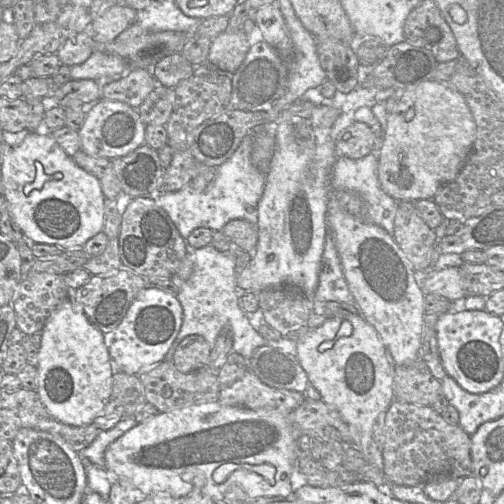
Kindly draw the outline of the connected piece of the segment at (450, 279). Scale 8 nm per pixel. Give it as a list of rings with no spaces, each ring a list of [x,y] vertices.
[[[441,254],[436,265],[430,269],[427,278],[421,283],[423,292],[439,294],[450,302],[468,296],[459,268],[465,264],[460,255]]]

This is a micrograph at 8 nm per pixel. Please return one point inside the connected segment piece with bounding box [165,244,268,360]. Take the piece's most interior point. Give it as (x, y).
(210, 296)

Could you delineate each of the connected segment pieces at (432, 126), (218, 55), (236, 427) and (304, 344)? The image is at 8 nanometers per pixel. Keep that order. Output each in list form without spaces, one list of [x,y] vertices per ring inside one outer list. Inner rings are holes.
[[[434,80],[406,89],[388,118],[378,169],[383,190],[398,202],[434,199],[438,189],[454,180],[462,169],[475,137],[476,123],[464,97],[459,92]]]
[[[225,31],[212,42],[208,62],[216,69],[232,75],[243,63],[251,47],[243,31]]]
[[[216,400],[171,412],[158,412],[111,443],[105,452],[104,461],[104,468],[112,477],[129,481],[146,496],[168,492],[184,497],[192,491],[199,491],[205,495],[221,497],[225,501],[286,498],[292,492],[290,475],[297,461],[296,440],[287,415],[276,411],[228,406]]]
[[[358,311],[347,315],[347,319],[327,319],[297,341],[296,349],[309,384],[320,393],[323,402],[339,412],[349,426],[352,446],[360,450],[368,462],[374,424],[394,400],[394,366],[386,357],[386,347],[379,334]]]

